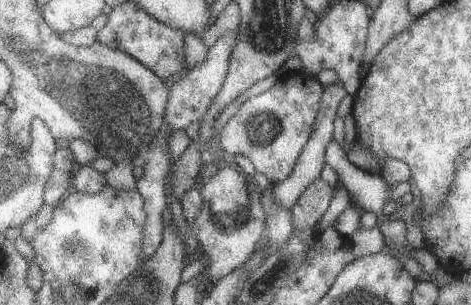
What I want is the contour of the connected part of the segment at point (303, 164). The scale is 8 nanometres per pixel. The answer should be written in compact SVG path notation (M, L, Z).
M328 84L324 86L324 92L322 92L322 98L320 98L320 110L318 110L318 116L316 116L316 126L314 126L314 132L310 136L310 140L304 144L300 156L298 156L298 162L294 164L290 176L278 184L278 186L270 186L270 196L272 196L272 202L278 206L278 208L284 208L284 210L290 210L296 200L300 198L300 194L306 190L306 186L310 182L314 182L316 178L320 178L320 172L322 172L322 166L326 164L324 162L324 152L326 152L326 146L328 142L332 140L332 132L334 132L334 120L336 120L336 112L338 112L338 104L342 98L346 98L348 94L344 92L344 88L340 84Z

